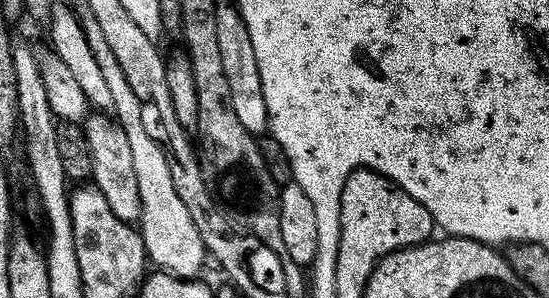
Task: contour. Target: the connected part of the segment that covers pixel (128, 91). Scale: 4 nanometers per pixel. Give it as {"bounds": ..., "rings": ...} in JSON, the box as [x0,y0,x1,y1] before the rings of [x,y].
{"bounds":[83,20,206,278],"rings":[[[94,20],[83,22],[84,33],[91,52],[98,62],[98,67],[110,88],[110,95],[114,98],[114,115],[120,127],[126,133],[130,144],[130,153],[133,154],[134,173],[137,174],[138,195],[142,201],[142,209],[138,220],[138,229],[143,237],[143,245],[147,258],[152,260],[161,270],[175,275],[177,278],[197,278],[199,271],[206,260],[204,242],[186,210],[186,205],[179,200],[175,192],[174,181],[171,180],[170,167],[166,162],[165,154],[158,147],[158,143],[150,137],[142,123],[141,103],[134,91],[126,82],[126,77],[118,64],[118,59],[106,44],[102,31]]]}

